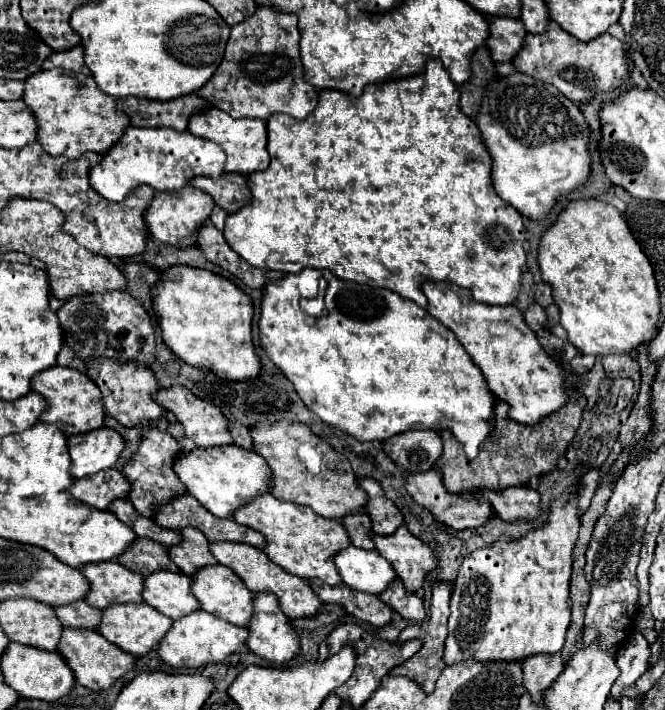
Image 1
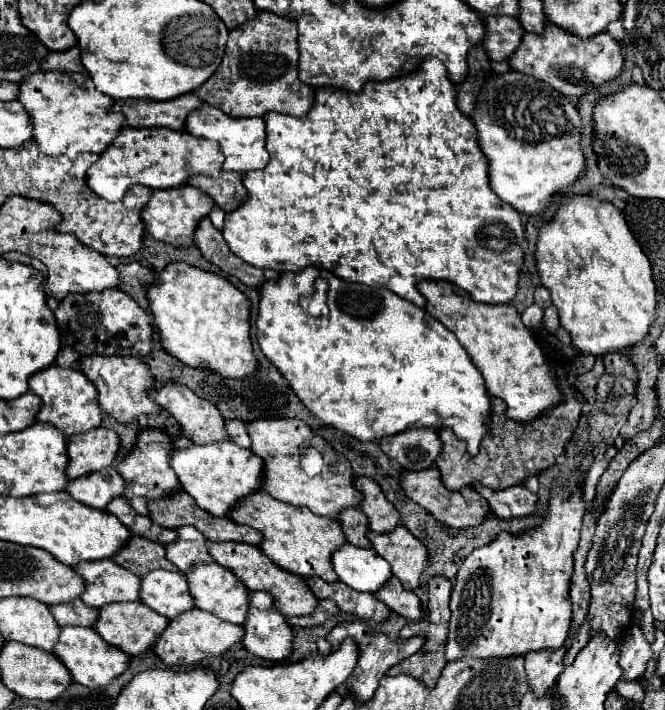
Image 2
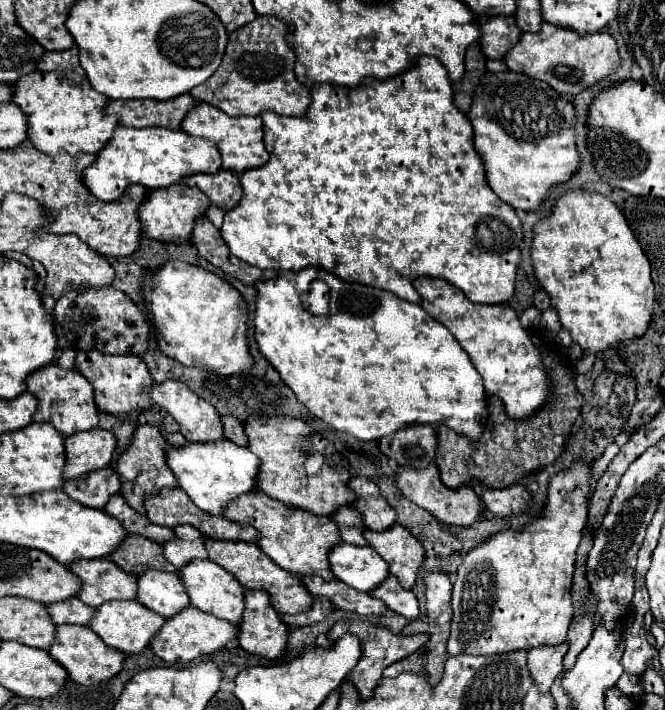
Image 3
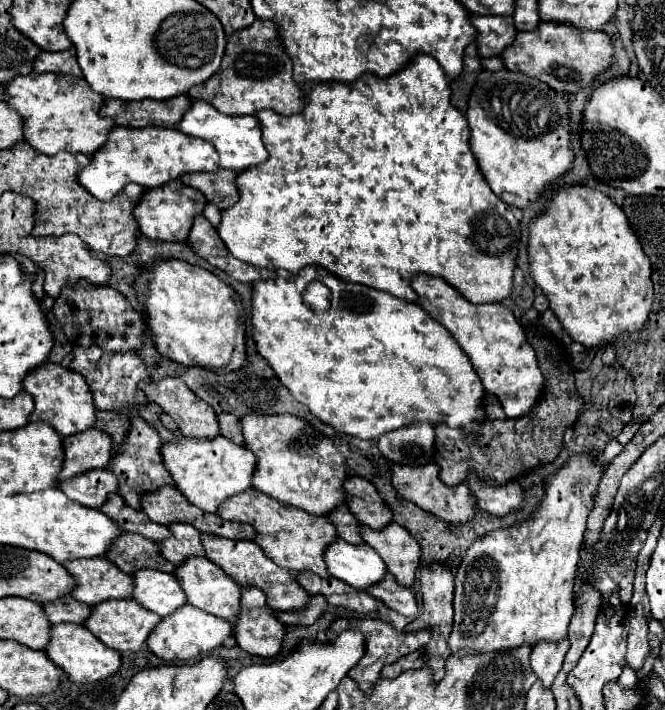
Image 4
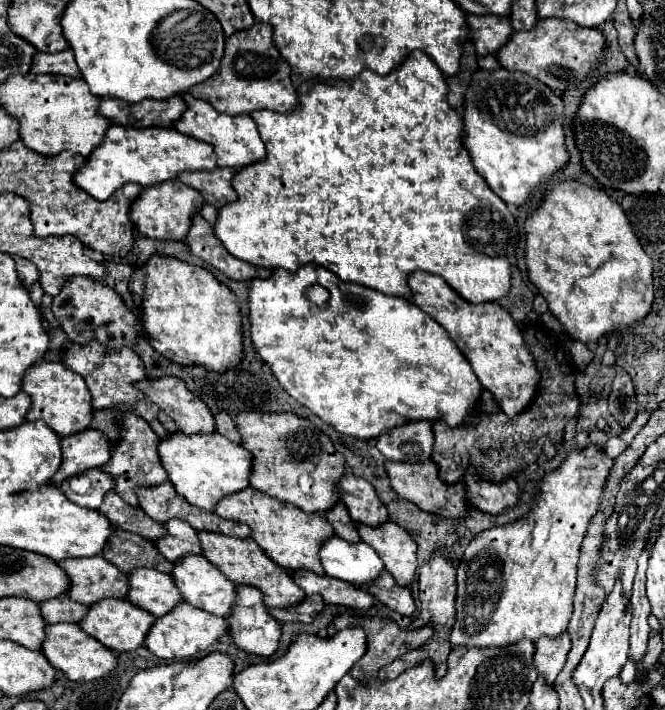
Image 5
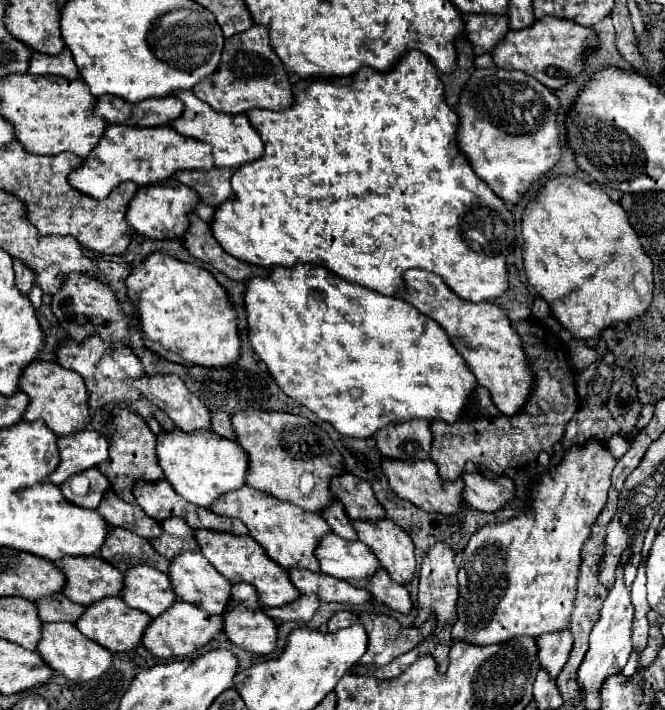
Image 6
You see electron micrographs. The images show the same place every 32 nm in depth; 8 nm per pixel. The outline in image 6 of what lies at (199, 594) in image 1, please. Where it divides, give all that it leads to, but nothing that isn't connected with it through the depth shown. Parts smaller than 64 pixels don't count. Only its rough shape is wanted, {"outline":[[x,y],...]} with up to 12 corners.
{"outline":[[200,552],[172,560],[174,592],[210,614],[232,602],[232,582]]}

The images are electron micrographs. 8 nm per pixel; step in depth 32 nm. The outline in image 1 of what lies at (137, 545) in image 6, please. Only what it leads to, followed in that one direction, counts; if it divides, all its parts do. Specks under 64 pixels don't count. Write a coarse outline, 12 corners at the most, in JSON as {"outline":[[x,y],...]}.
{"outline":[[144,538],[118,558],[142,576],[180,572],[168,548]]}

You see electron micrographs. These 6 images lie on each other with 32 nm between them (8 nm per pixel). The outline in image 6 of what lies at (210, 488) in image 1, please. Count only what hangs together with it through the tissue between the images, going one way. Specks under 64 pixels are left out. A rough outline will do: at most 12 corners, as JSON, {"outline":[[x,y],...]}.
{"outline":[[164,432],[166,480],[210,510],[246,484],[248,452],[216,432]]}

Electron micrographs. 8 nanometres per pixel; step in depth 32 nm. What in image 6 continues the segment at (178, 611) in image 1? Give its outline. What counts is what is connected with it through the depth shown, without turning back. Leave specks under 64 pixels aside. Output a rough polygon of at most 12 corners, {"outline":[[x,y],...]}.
{"outline":[[130,568],[122,600],[154,618],[178,600],[168,574]]}

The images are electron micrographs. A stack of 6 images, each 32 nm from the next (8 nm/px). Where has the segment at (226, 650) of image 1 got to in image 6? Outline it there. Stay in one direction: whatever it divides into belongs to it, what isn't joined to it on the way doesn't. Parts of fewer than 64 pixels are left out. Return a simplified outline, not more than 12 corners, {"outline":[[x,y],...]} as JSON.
{"outline":[[178,600],[142,636],[158,658],[188,658],[224,630],[222,616]]}

